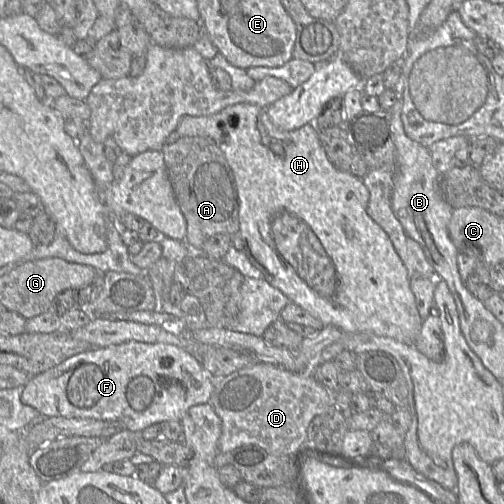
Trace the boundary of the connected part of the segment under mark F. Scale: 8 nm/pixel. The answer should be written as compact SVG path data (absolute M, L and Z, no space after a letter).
M130 341L105 348L90 348L59 365L30 377L20 400L47 417L88 418L119 423L123 429L142 432L153 424L181 421L194 405L208 403L215 388L213 378L200 362L184 349L165 343Z

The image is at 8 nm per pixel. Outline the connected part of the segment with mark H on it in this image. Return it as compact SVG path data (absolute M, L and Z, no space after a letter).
M237 103L227 106L219 113L210 116L184 116L179 121L176 132L181 137L210 137L224 153L237 184L240 233L244 241L245 254L251 264L264 274L264 278L268 283L282 291L291 303L308 311L325 326L335 326L346 332L369 332L407 344L414 343L421 330L423 320L419 315L415 296L410 288L407 268L397 254L387 233L368 215L367 205L370 194L363 180L341 171L333 165L322 146L319 131L314 123L307 124L294 131L283 131L274 126L265 108L249 103Z

